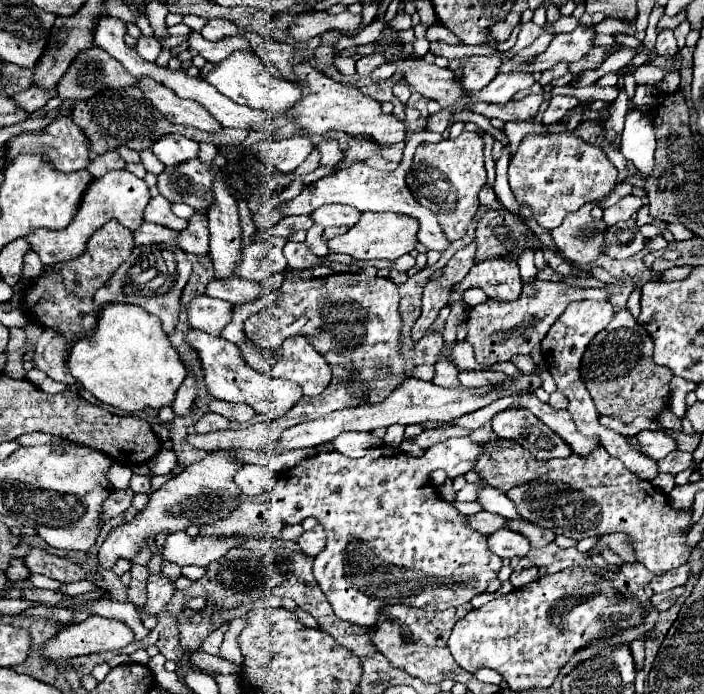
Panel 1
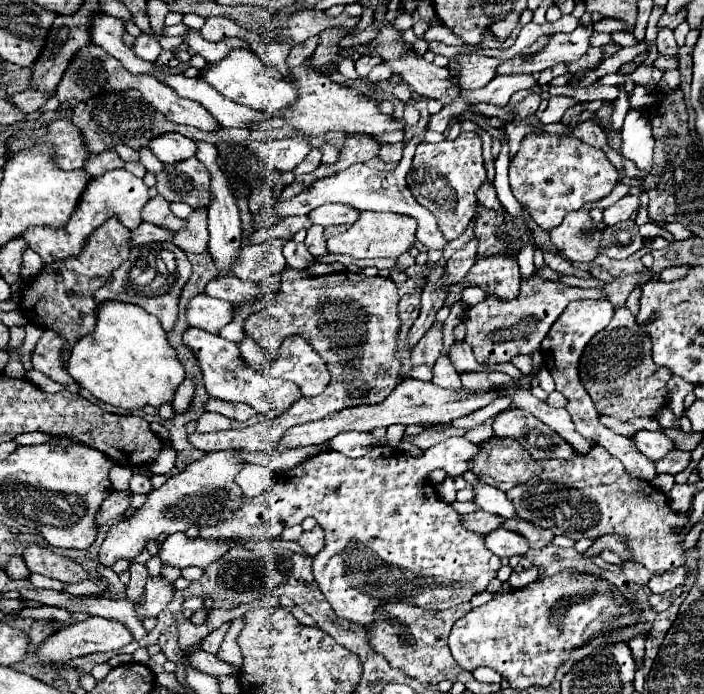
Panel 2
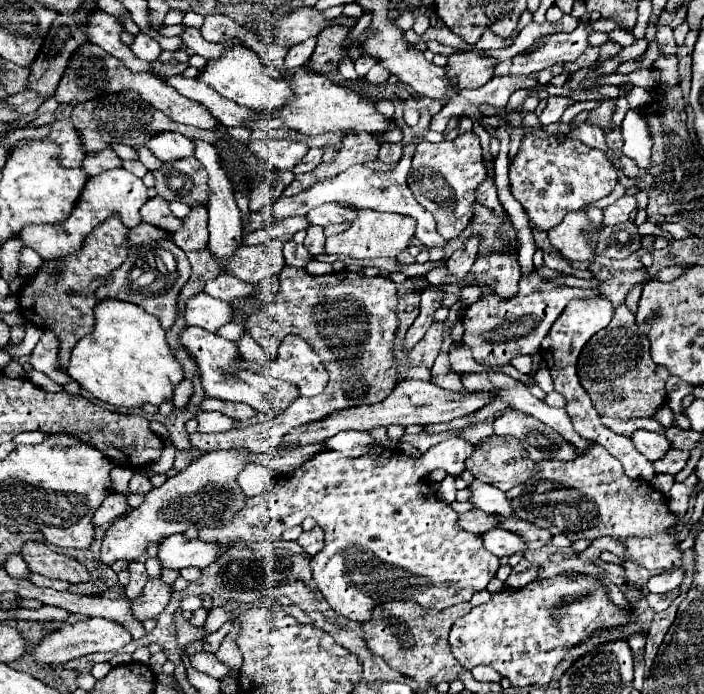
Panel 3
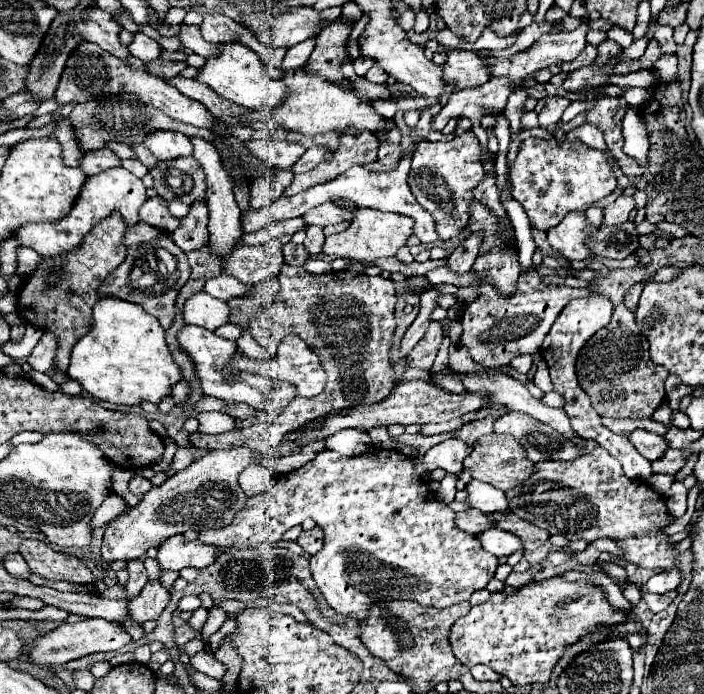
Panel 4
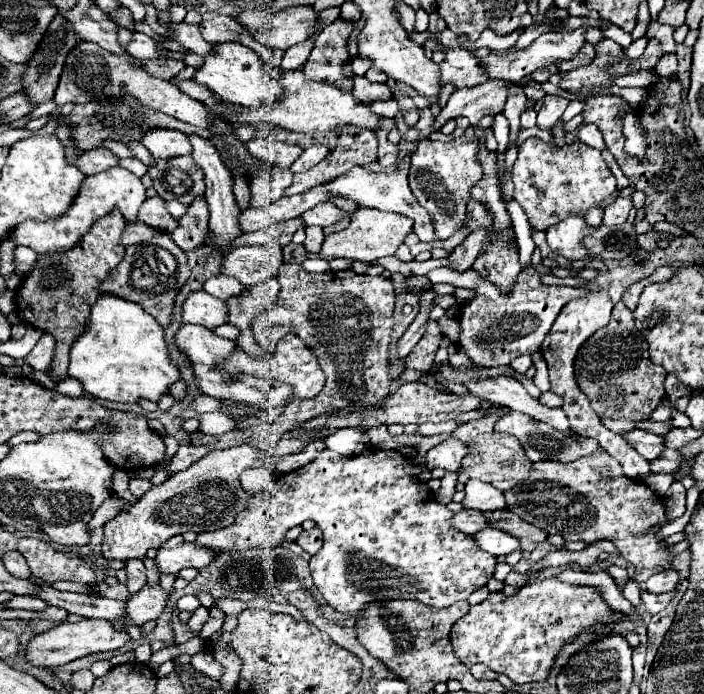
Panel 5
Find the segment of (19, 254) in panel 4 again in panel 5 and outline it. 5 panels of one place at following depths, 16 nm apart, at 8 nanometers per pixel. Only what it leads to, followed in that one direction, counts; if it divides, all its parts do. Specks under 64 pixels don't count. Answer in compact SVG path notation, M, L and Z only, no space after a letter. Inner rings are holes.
M16 246L14 248L14 272L18 276L24 276L26 272L30 272L32 264L36 262L36 252L26 248L26 246Z

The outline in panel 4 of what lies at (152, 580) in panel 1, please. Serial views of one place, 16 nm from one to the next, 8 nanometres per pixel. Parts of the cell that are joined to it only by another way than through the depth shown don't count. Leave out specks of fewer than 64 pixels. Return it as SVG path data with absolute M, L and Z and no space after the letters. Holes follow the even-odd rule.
M148 582L138 596L128 600L130 620L136 624L144 624L146 620L156 620L166 608L168 598L170 594L160 582L154 582L154 584Z

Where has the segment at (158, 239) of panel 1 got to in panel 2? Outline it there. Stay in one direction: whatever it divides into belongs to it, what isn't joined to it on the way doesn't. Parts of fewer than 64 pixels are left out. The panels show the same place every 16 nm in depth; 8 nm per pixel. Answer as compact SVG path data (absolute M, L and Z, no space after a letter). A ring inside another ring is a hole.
M142 222L140 228L130 230L130 242L136 246L150 244L150 242L164 242L164 240L172 242L172 238L174 238L174 232L154 226L154 224L148 224L148 222Z

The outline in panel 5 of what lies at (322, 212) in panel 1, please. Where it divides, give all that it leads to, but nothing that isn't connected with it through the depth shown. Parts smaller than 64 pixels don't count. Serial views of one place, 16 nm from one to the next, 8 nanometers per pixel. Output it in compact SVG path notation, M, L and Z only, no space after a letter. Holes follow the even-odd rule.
M324 202L324 204L318 204L318 206L314 206L314 208L310 208L306 214L300 214L298 216L298 220L304 224L304 228L308 228L308 226L330 226L330 224L334 224L334 222L338 222L342 216L344 216L346 212L342 212L340 208L336 208L334 204L330 204L330 202Z

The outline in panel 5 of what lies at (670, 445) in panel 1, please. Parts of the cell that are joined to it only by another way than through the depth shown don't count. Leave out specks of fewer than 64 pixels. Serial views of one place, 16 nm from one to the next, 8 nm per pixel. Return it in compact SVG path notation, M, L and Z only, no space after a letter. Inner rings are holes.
M636 428L636 430L630 430L630 432L622 432L620 436L646 460L658 458L658 454L664 448L664 438L656 436L652 432L646 432L646 430Z

